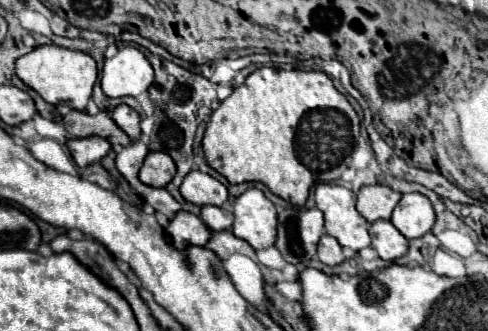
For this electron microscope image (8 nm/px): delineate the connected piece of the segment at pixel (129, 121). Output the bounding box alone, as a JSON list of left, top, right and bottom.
[112,106,140,140]

